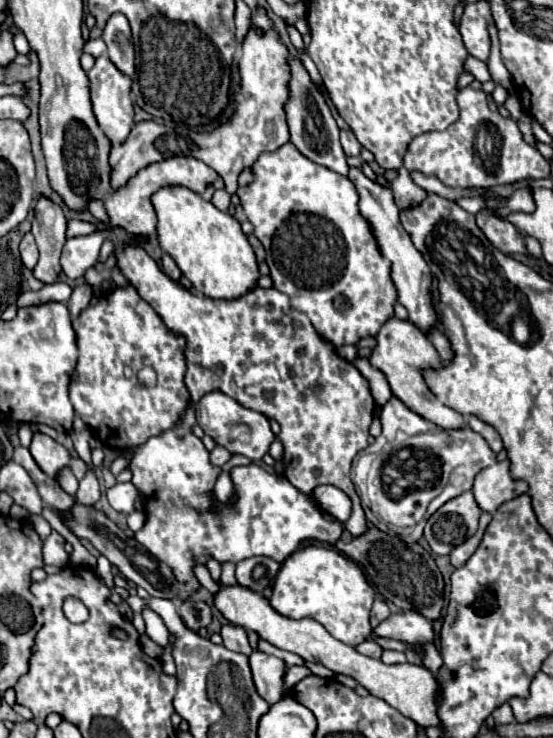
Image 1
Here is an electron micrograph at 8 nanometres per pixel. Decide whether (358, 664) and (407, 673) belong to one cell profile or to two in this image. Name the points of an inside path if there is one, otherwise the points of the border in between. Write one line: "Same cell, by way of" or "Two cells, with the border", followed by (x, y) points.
Same cell, by way of (382, 669)

